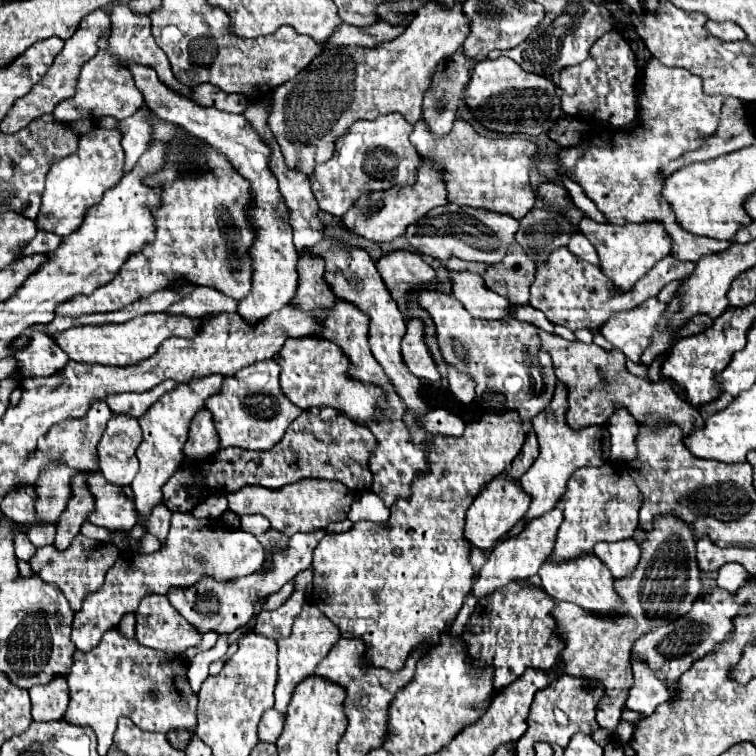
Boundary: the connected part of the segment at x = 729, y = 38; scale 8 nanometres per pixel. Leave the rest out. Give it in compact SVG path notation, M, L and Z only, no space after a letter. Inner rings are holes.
M706 22L706 30L726 42L734 42L734 40L742 40L746 38L746 32L742 32L742 28L738 28L738 24L730 24L730 22Z

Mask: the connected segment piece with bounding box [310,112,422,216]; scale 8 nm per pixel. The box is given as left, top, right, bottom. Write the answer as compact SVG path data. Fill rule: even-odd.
M396 112L376 120L354 122L350 130L336 140L334 156L328 162L318 164L314 176L310 176L312 192L320 210L342 216L354 206L358 196L368 196L374 190L386 190L392 186L414 184L416 168L422 158L408 140L410 132L412 126Z

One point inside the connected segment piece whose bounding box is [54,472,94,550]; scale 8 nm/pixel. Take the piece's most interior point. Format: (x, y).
(81, 504)

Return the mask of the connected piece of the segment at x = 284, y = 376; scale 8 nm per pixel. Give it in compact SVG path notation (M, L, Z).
M322 336L286 340L282 352L278 352L278 356L274 356L272 360L276 360L282 368L280 372L282 392L288 396L290 402L294 402L302 410L314 406L332 406L344 412L346 416L362 422L382 422L382 418L386 416L386 410L380 408L380 402L386 400L386 392L370 382L354 380L348 374L350 358L342 352L342 348L338 348L338 344Z

